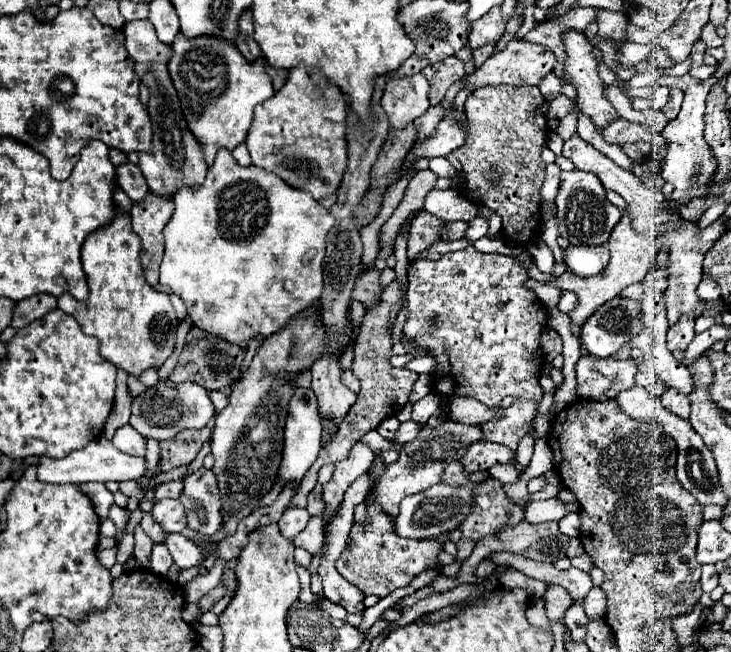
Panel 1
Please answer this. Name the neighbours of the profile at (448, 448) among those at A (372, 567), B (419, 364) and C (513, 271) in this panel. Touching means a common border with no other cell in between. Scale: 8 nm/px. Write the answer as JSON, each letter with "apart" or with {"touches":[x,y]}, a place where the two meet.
{"A":{"touches":[379,509]},"B":"apart","C":{"touches":[480,431]}}

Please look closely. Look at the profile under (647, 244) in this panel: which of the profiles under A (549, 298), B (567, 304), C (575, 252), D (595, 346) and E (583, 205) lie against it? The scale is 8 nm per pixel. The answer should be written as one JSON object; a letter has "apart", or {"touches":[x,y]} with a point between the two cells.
{"A":{"touches":[556,285]},"B":{"touches":[576,298]},"C":{"touches":[595,273]},"D":{"touches":[594,311]},"E":{"touches":[614,227]}}

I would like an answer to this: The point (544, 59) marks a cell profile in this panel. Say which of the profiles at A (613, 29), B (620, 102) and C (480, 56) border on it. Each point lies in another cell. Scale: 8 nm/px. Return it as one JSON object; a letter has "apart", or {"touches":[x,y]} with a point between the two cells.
{"A":"apart","B":"apart","C":{"touches":[485,61]}}

